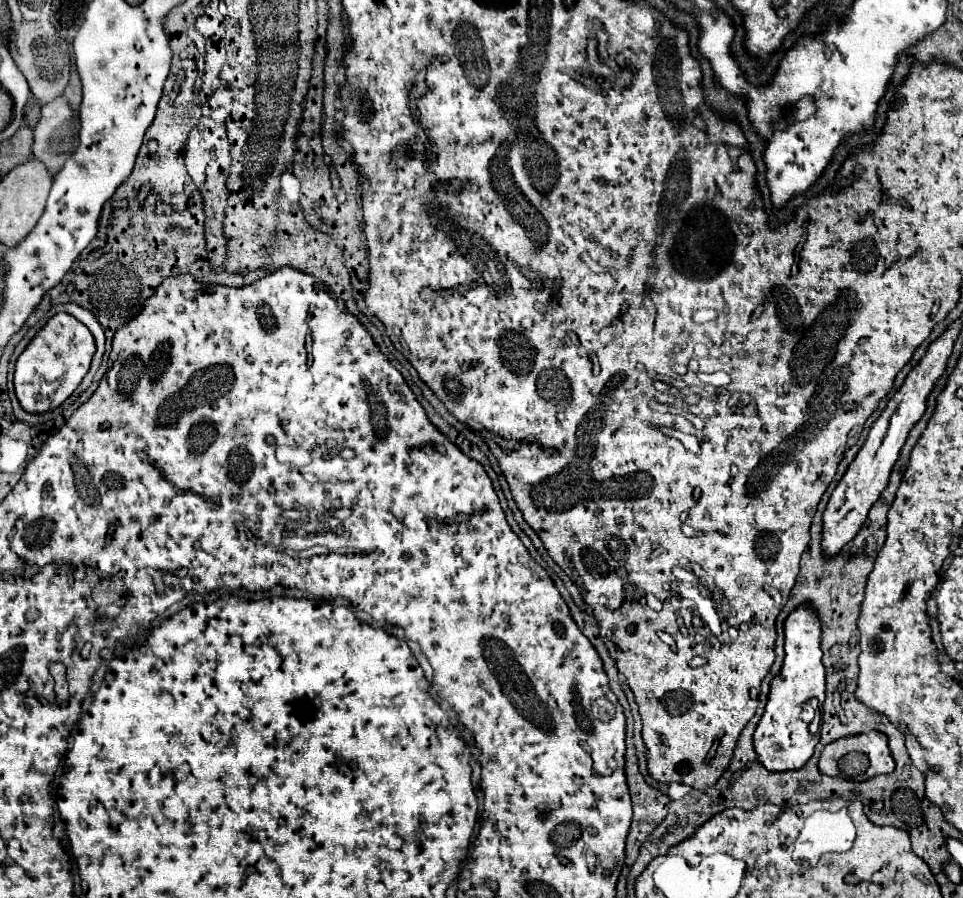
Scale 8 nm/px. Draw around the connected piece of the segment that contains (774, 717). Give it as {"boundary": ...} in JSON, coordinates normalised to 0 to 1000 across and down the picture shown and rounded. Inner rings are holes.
{"boundary":[[[843,671],[829,674],[818,689],[814,692],[814,741],[810,749],[800,761],[800,774],[793,790],[793,796],[783,814],[783,834],[787,839],[787,847],[798,859],[818,859],[831,856],[841,843],[852,825],[852,818],[843,818],[839,814],[839,805],[845,798],[845,790],[837,785],[841,776],[849,776],[856,781],[856,741],[854,741],[854,723],[852,723],[852,689],[843,680]]]}

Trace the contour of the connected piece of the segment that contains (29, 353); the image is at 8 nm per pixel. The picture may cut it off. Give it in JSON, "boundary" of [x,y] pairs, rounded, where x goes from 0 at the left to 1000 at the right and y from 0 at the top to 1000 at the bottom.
{"boundary":[[[58,349],[31,380],[17,402],[15,433],[21,451],[29,460],[48,460],[62,453],[85,427],[100,393],[96,371],[71,349]]]}

